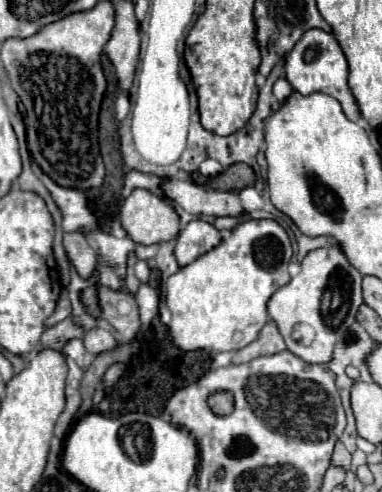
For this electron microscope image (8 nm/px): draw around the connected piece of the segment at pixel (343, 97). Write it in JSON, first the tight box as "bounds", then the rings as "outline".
{"bounds":[286,28,360,122],"outline":[[[312,28],[312,30],[304,32],[302,38],[294,44],[292,52],[288,54],[286,78],[290,80],[292,88],[304,96],[312,94],[312,92],[324,92],[324,94],[336,98],[342,104],[342,110],[348,116],[348,120],[352,120],[352,122],[360,120],[360,108],[348,86],[348,62],[332,32],[324,32],[320,28]]]}

